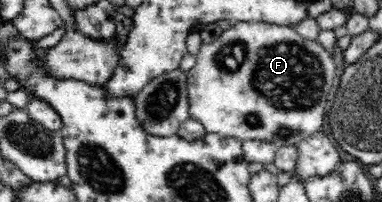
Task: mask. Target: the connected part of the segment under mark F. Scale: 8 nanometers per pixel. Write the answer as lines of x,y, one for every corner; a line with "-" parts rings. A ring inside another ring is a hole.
242,21
233,23
223,30
221,35
210,43
203,43
196,57
196,64
187,72
187,89
189,94
190,119
196,119
204,125
207,133
218,133
221,137
234,137
243,143
249,140
268,142
278,148
297,146
299,142
306,140
321,132
324,123
325,107
328,105
328,96
334,85
336,76
336,63
330,52
320,45
317,41
310,41
302,37
293,27
284,25
274,25
262,21

